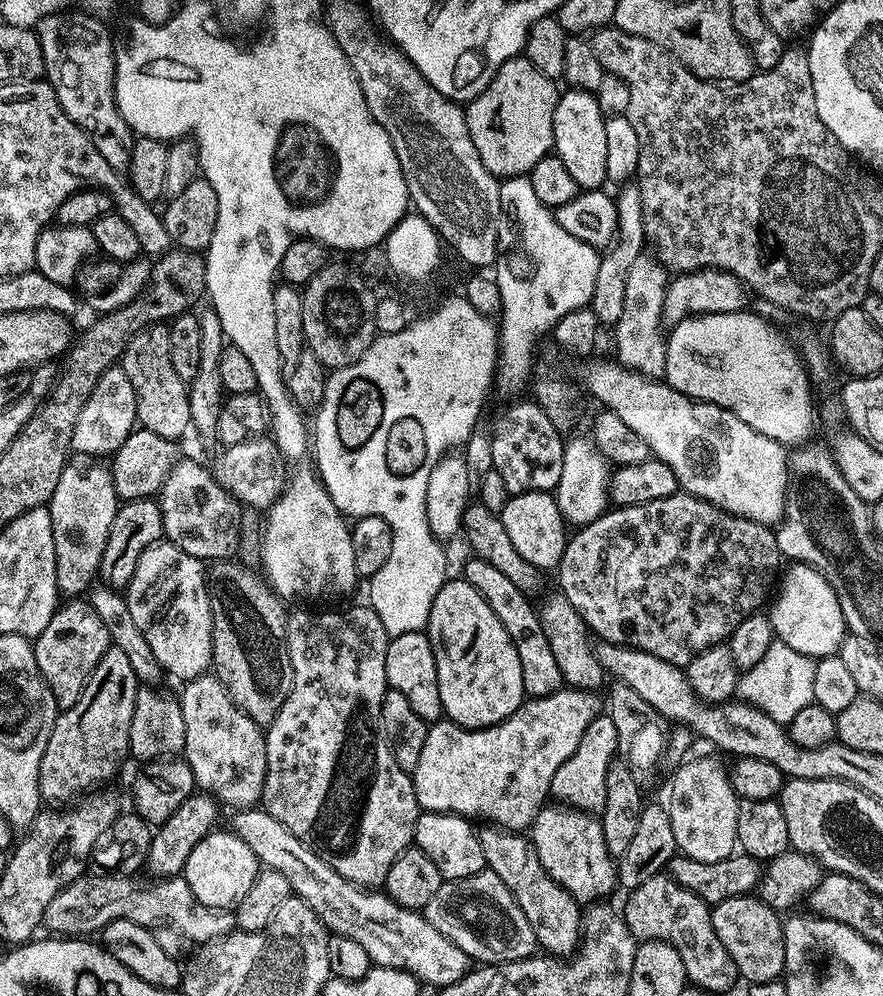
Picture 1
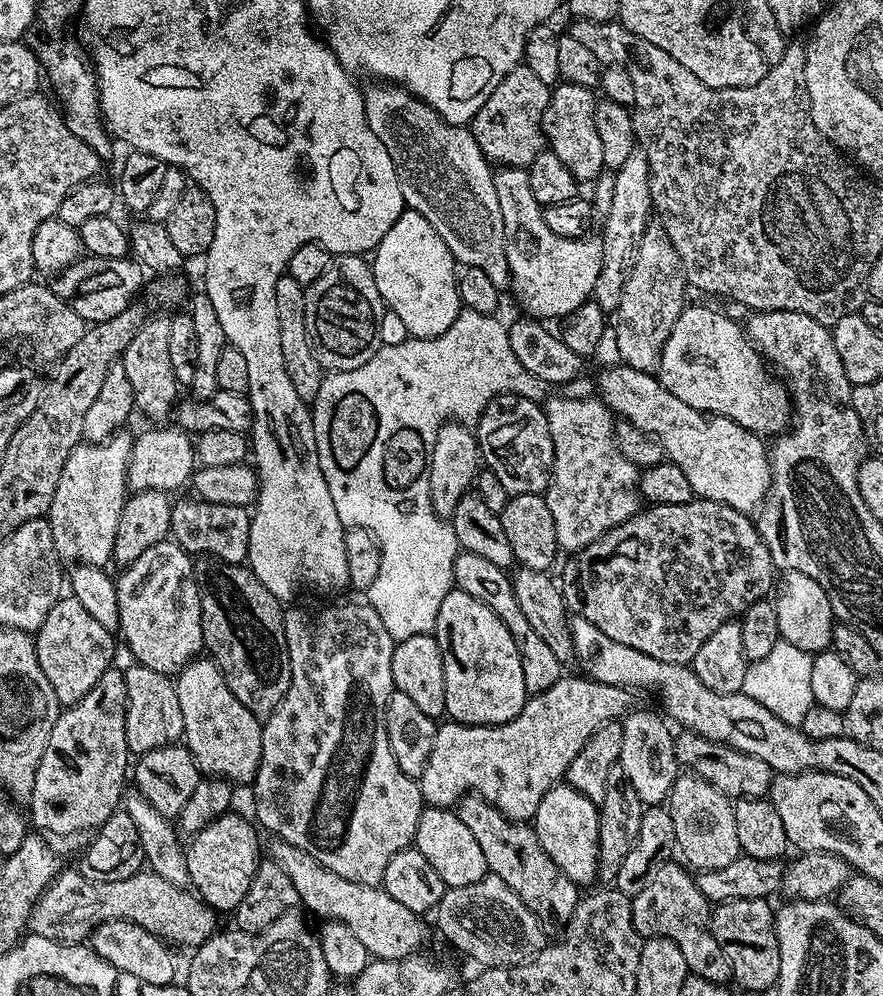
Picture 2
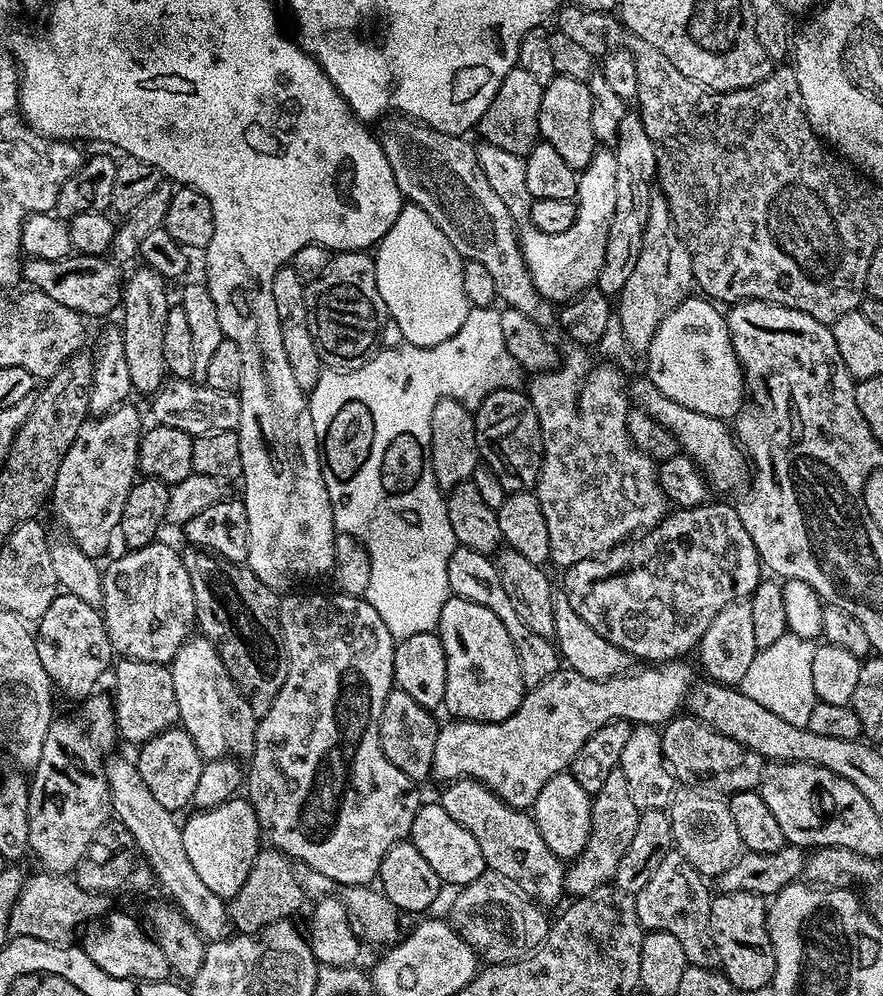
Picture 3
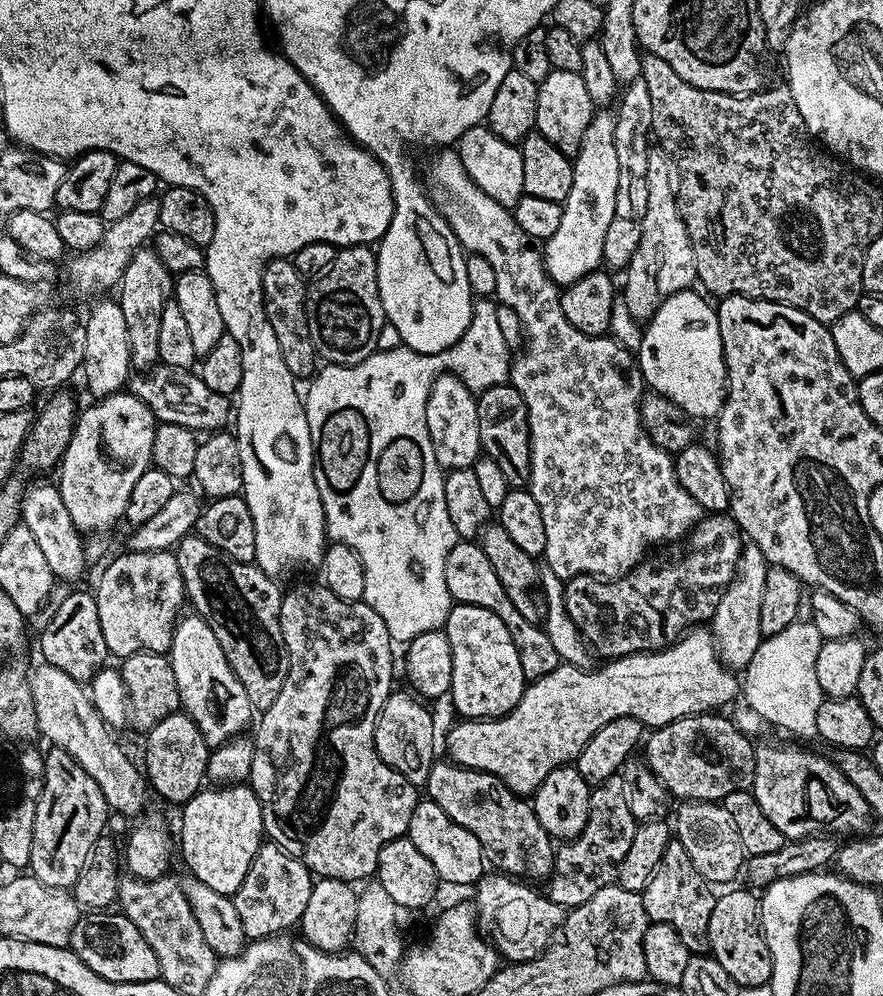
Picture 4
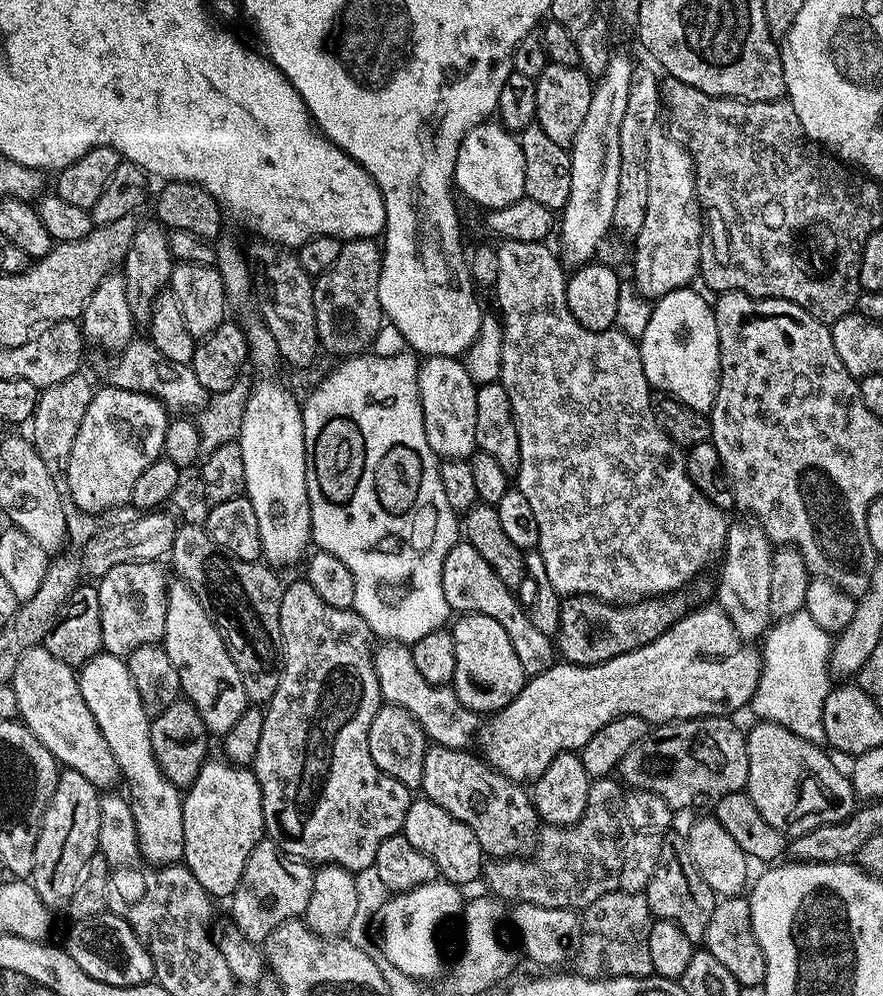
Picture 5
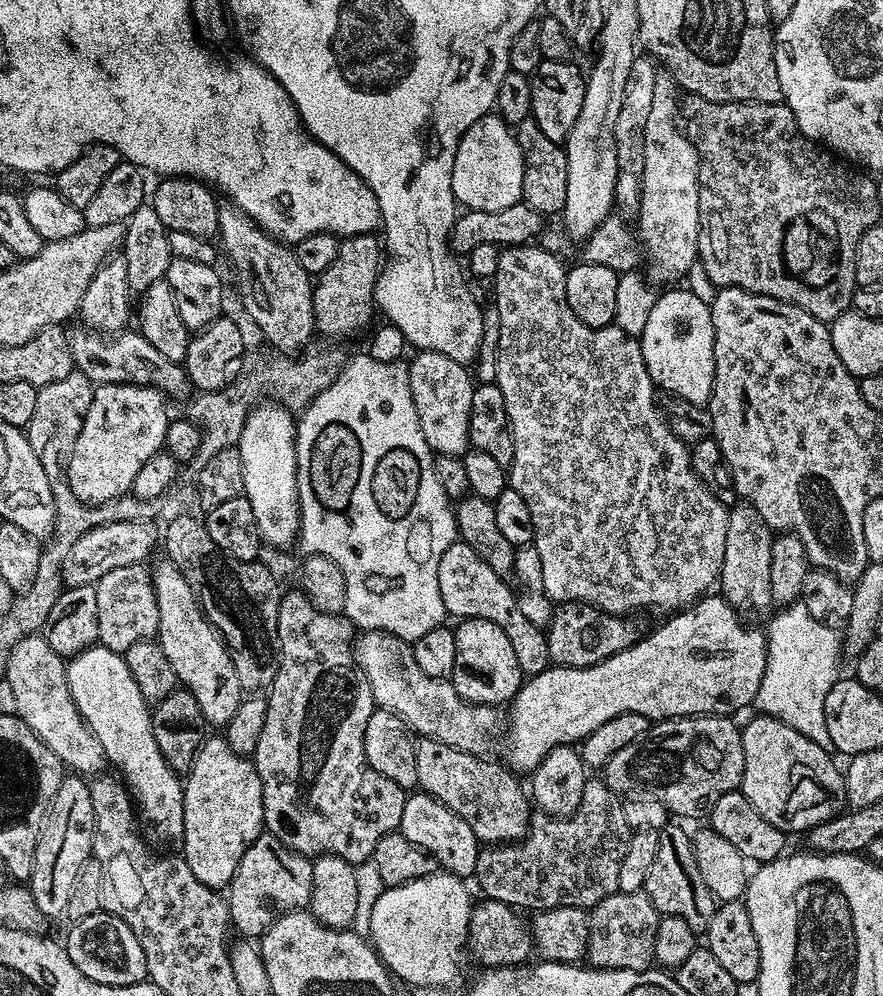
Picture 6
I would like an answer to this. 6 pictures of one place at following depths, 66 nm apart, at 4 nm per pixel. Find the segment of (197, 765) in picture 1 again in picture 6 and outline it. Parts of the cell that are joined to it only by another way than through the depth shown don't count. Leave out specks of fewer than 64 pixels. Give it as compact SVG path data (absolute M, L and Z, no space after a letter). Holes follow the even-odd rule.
M164 558L157 568L151 569L154 594L158 598L158 642L174 666L177 681L194 694L194 702L198 702L198 710L202 710L205 721L209 725L223 726L234 718L234 710L238 710L242 699L242 689L238 682L238 674L234 670L234 662L230 658L220 633L212 627L200 601L190 590L186 578L172 561Z

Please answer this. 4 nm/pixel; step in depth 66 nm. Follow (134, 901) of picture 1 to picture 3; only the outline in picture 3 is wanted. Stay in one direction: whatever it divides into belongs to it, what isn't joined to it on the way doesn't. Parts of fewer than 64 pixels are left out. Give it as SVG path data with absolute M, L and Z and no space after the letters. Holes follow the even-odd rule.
M43 870L37 876L29 875L10 910L8 931L13 937L25 936L47 944L68 946L89 920L109 911L109 897L98 892L87 892L68 874L53 874Z

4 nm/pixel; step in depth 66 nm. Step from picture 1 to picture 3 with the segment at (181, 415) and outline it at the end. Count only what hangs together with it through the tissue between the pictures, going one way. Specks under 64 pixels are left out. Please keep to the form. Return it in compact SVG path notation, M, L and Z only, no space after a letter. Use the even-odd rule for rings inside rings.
M143 266L137 267L137 272L132 272L122 284L122 313L124 312L124 324L122 331L124 334L124 349L126 350L126 363L130 369L130 382L137 393L148 392L154 394L164 385L168 376L166 357L162 351L162 337L166 330L166 314L170 307L168 301L168 288L164 277L159 276L154 270Z

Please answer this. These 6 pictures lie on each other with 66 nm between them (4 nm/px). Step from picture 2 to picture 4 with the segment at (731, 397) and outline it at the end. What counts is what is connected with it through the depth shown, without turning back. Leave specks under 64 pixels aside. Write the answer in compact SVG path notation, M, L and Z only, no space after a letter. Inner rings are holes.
M696 290L679 292L664 299L660 309L655 312L651 320L647 321L643 329L638 349L638 363L645 385L651 391L670 398L670 402L678 405L689 418L711 421L719 416L720 408L724 404L728 375L722 350L722 334L718 330L716 308L708 305L703 300L705 297L699 291L697 292Z

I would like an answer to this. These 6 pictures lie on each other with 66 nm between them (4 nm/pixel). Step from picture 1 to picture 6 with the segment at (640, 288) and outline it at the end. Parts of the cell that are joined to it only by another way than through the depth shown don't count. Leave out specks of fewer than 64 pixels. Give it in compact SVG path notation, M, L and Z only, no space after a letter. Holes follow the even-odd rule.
M657 71L652 108L646 117L646 166L642 166L642 198L638 217L638 240L646 264L648 260L646 276L656 286L683 281L680 279L691 270L692 264L694 268L700 254L700 159L692 139L678 123L682 116L682 100L679 95L676 97L676 92L678 85L675 79L667 71Z

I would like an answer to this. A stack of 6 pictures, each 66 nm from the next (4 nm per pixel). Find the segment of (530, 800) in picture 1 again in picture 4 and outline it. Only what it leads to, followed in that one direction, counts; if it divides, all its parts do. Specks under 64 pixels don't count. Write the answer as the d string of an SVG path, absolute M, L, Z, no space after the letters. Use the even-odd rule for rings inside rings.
M697 626L687 634L680 637L679 640L676 641L675 644L668 645L667 648L658 651L658 652L637 652L635 656L621 656L619 658L612 658L609 659L607 662L604 662L604 665L599 668L599 666L593 667L591 670L587 668L576 668L572 664L565 664L561 663L560 667L554 669L550 674L546 674L546 678L538 678L537 680L531 681L525 687L524 693L522 694L522 698L518 702L518 706L514 706L514 710L512 712L506 713L504 716L498 716L495 718L489 718L487 720L470 720L467 718L461 719L459 722L461 724L456 724L453 726L452 729L448 732L448 752L447 755L450 757L452 763L460 764L463 768L476 768L479 772L489 772L490 774L494 774L500 780L503 780L505 786L509 788L512 792L517 792L518 795L528 798L531 797L535 792L538 790L538 786L542 786L542 782L546 778L546 774L550 774L550 770L554 770L555 768L563 768L565 766L571 765L573 761L575 761L576 756L582 750L582 746L586 746L586 742L590 742L590 738L594 738L594 734L598 734L598 730L602 730L602 726L606 726L606 722L614 722L614 718L626 718L629 716L630 718L638 718L638 722L642 722L645 726L649 729L655 730L657 728L661 728L662 726L666 726L670 722L674 722L678 718L682 718L683 716L691 716L693 714L708 714L711 713L713 710L724 710L724 707L727 706L728 703L731 702L732 699L737 699L738 693L741 691L742 684L741 681L738 679L737 673L735 671L729 670L725 668L723 662L720 661L718 658L718 654L716 653L716 644L712 641L712 634L711 631L707 627L704 626Z

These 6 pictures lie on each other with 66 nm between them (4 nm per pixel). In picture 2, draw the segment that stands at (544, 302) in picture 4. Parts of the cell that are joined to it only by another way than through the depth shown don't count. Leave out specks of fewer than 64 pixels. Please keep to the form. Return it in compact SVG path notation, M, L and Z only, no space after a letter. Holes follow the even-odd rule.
M376 82L373 85L372 89L367 89L364 92L366 122L370 126L370 130L374 130L374 134L378 134L382 146L386 146L386 154L390 154L390 162L394 162L394 170L398 174L398 186L402 190L402 198L405 205L411 211L422 214L422 218L426 218L426 222L430 222L430 226L434 226L434 230L438 230L438 234L442 234L442 242L446 242L446 246L451 250L452 256L457 262L470 268L486 270L486 275L490 278L490 282L494 282L494 286L498 286L501 290L507 289L510 284L510 277L508 274L508 263L506 262L502 210L498 210L498 193L494 190L494 178L492 177L494 168L482 154L482 150L478 146L476 139L472 137L471 131L467 127L446 122L424 100L420 100L414 93L409 92L407 88L395 82ZM564 396L546 400L542 407L554 442L554 458L552 477L542 495L554 518L557 549L571 554L640 511L638 469L618 450L614 413L603 400L567 400Z

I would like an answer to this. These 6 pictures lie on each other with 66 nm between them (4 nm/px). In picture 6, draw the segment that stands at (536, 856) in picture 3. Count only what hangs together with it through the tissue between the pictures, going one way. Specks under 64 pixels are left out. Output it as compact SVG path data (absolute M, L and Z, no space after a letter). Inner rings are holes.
M421 739L416 745L419 791L442 802L470 830L484 846L519 842L528 834L530 800L520 789L515 775L503 763L495 764L492 758L475 756L446 746L437 740Z

